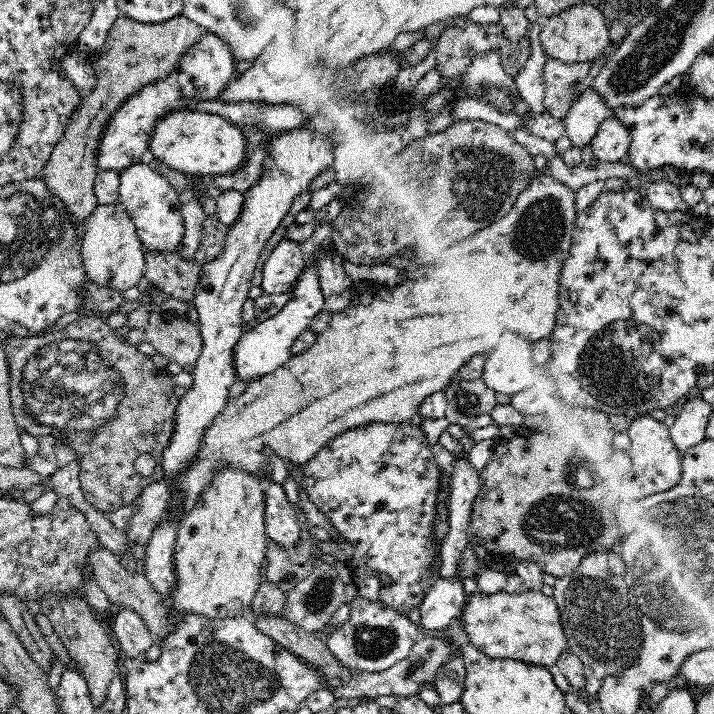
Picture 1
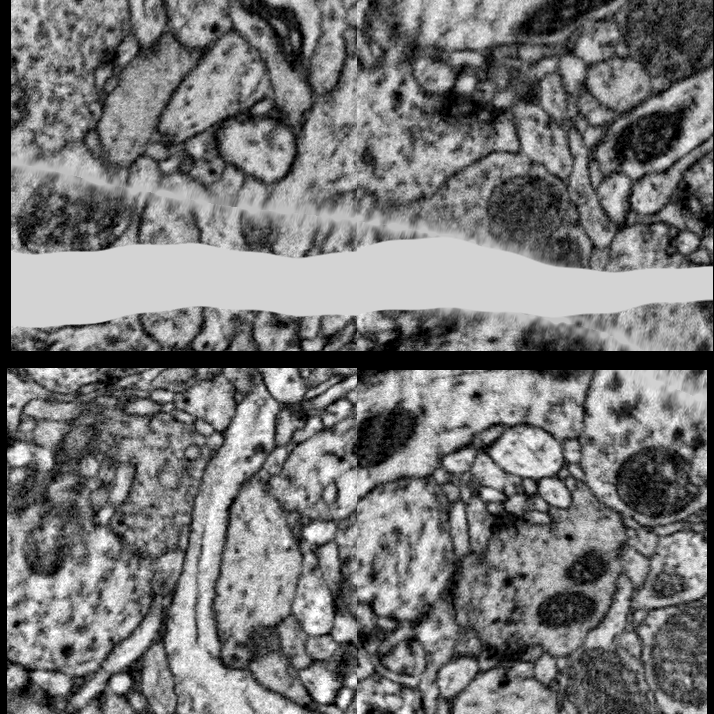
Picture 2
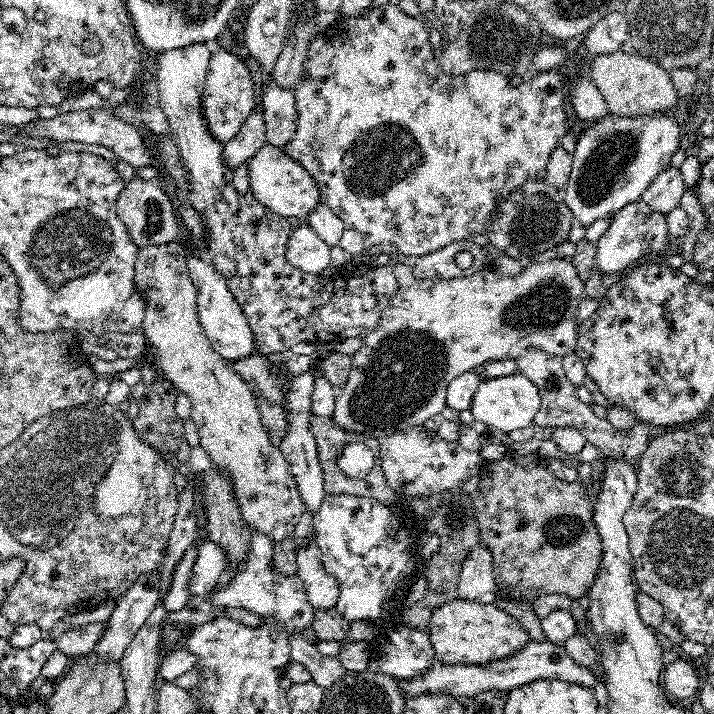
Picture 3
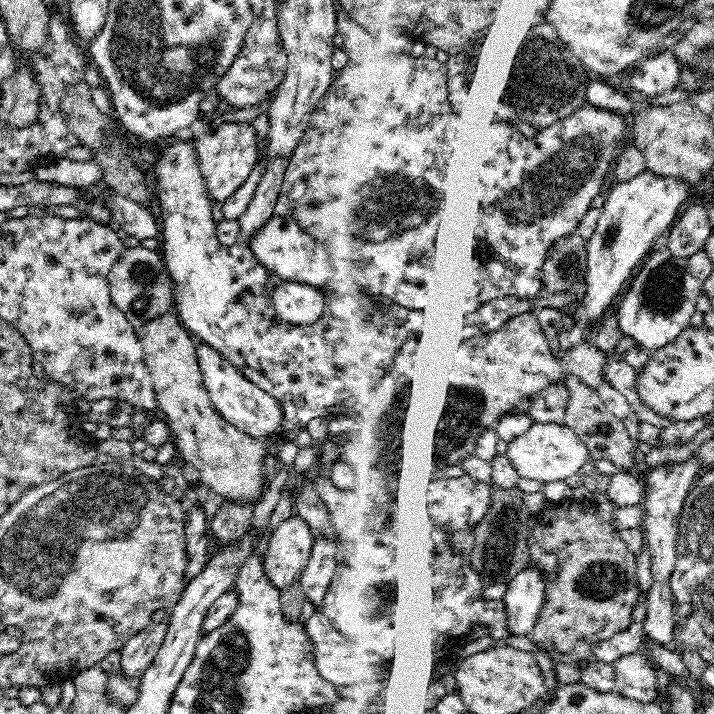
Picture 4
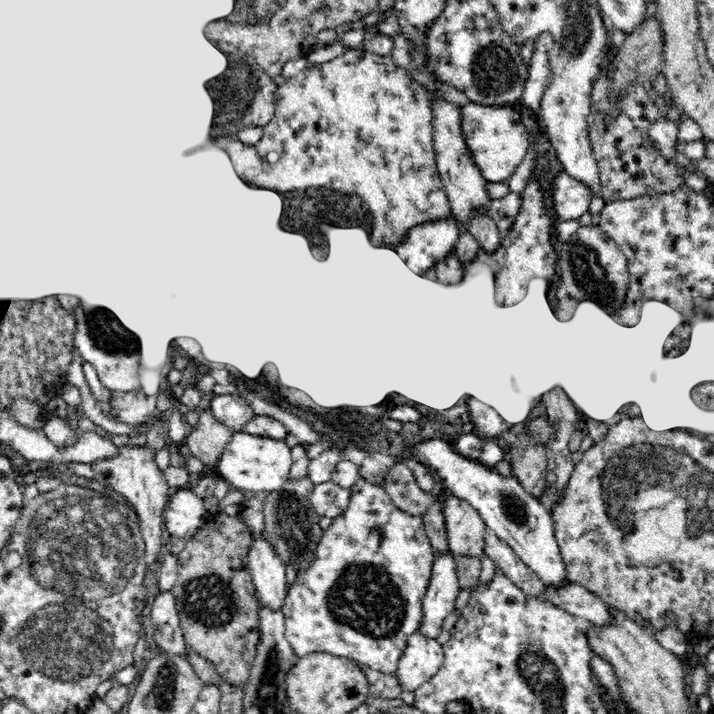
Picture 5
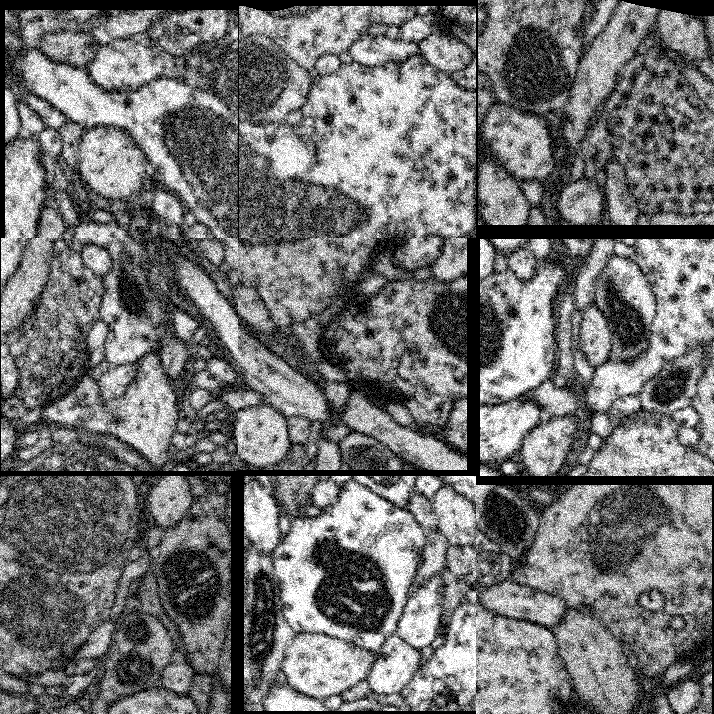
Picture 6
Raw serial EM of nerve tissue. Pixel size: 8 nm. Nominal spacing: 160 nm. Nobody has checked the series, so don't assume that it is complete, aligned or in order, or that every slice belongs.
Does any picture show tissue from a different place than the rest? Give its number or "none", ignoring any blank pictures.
none

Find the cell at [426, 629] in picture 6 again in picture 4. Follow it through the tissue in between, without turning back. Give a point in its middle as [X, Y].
[318, 576]

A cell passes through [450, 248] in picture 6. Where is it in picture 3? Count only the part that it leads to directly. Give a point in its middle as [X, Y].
[305, 249]

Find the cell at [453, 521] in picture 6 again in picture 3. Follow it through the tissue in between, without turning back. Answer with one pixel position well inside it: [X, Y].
[223, 405]

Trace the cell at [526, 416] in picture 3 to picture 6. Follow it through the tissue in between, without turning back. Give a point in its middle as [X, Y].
[257, 436]

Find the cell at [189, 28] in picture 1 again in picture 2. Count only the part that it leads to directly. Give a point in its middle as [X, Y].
[132, 112]

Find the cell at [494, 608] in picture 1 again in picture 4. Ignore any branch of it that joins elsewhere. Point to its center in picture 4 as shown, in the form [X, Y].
[500, 682]

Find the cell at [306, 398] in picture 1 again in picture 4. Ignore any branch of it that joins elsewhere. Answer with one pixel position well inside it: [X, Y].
[471, 383]

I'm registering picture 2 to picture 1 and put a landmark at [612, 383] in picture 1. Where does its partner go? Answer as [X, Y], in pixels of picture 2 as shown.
[645, 498]

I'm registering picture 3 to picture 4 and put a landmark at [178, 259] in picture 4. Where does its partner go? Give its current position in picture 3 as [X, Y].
[188, 194]

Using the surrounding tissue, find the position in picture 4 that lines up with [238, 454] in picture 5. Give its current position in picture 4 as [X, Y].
[556, 442]

